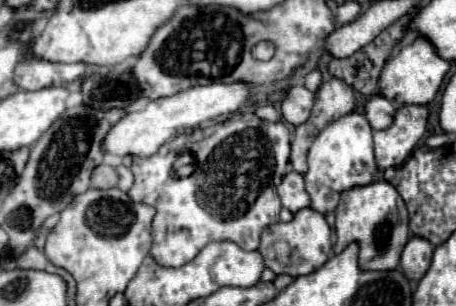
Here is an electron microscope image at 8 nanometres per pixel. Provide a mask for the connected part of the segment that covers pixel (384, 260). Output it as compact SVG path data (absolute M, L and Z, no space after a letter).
M386 181L366 185L364 189L350 189L342 193L340 205L336 207L336 235L338 241L332 253L342 253L350 243L358 243L358 265L362 271L394 271L400 265L402 249L410 239L408 211L402 197Z

